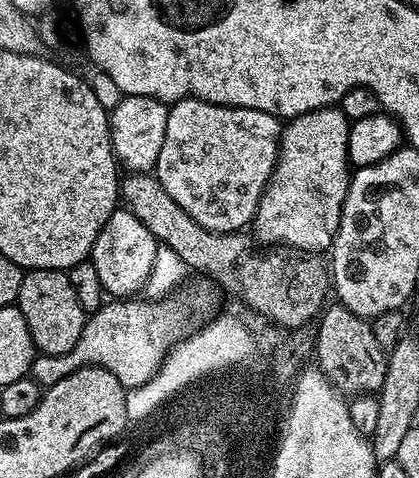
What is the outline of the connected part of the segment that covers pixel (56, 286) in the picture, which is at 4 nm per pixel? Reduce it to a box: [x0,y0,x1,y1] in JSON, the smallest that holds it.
[16,268,87,355]

